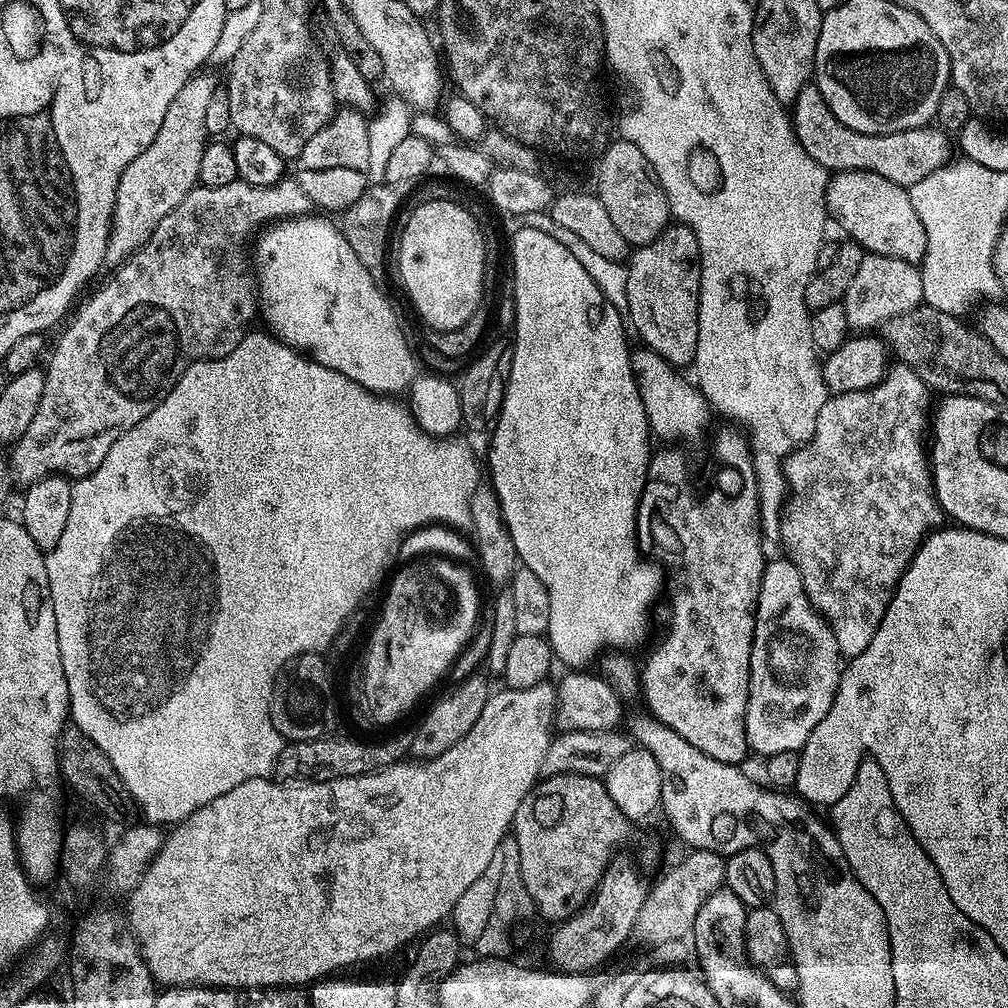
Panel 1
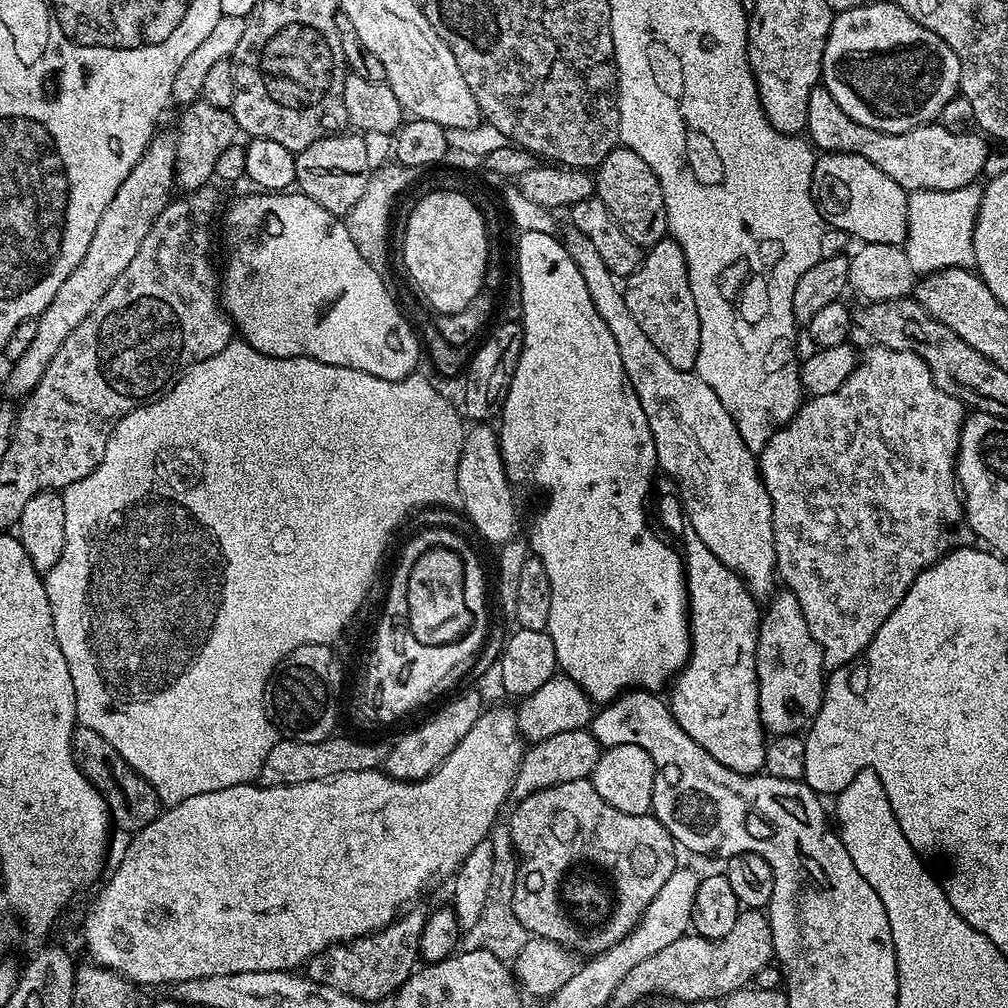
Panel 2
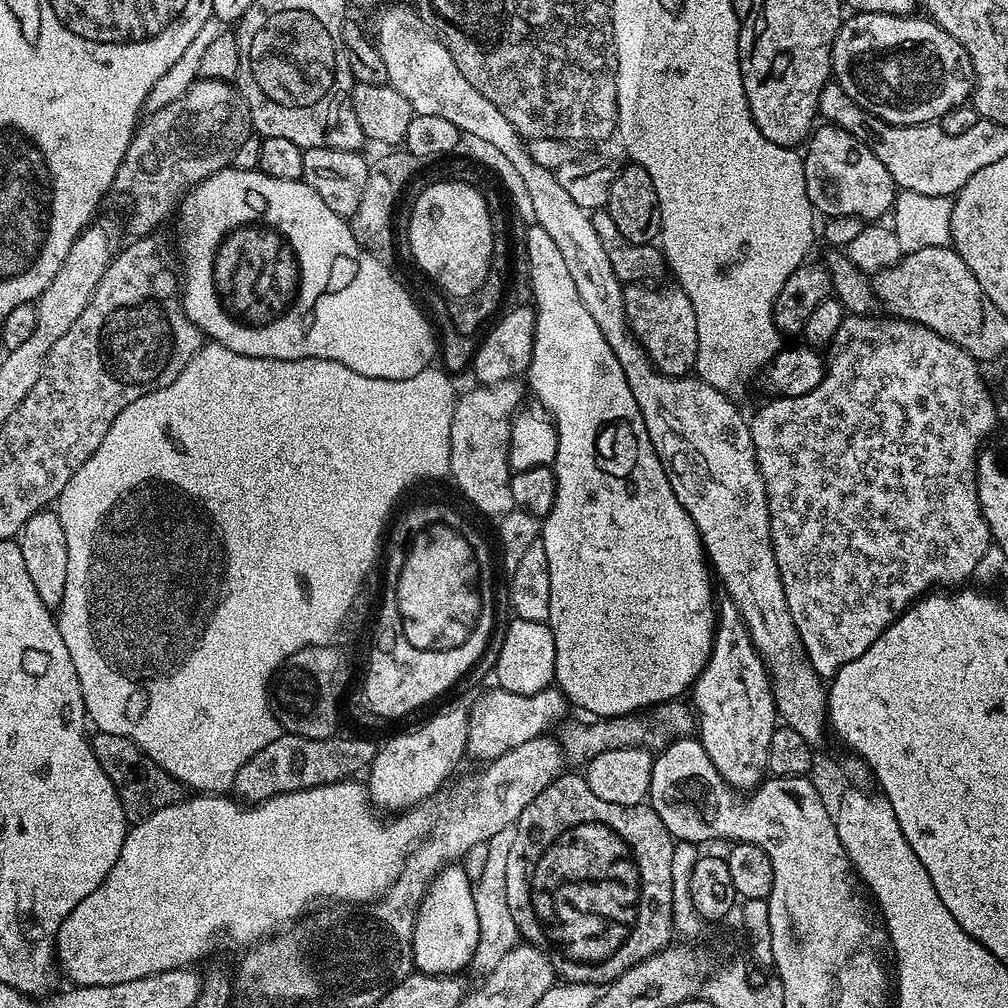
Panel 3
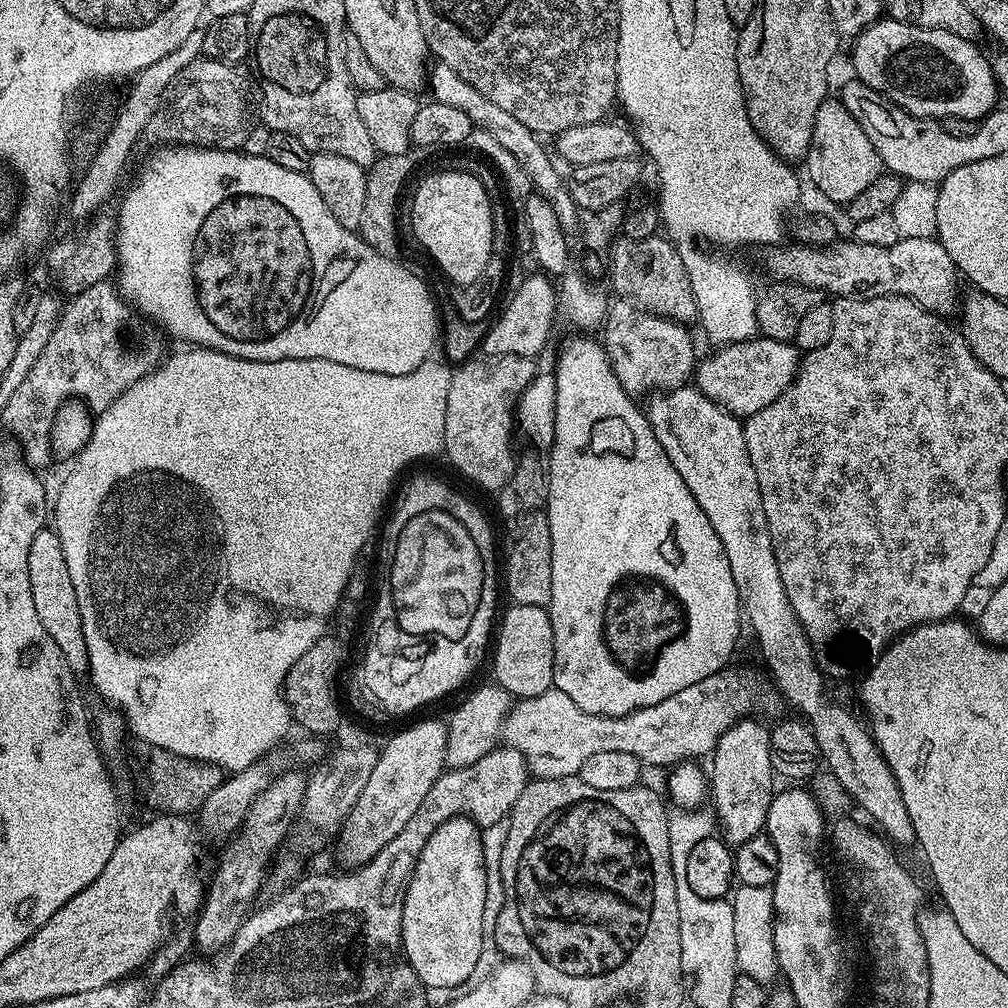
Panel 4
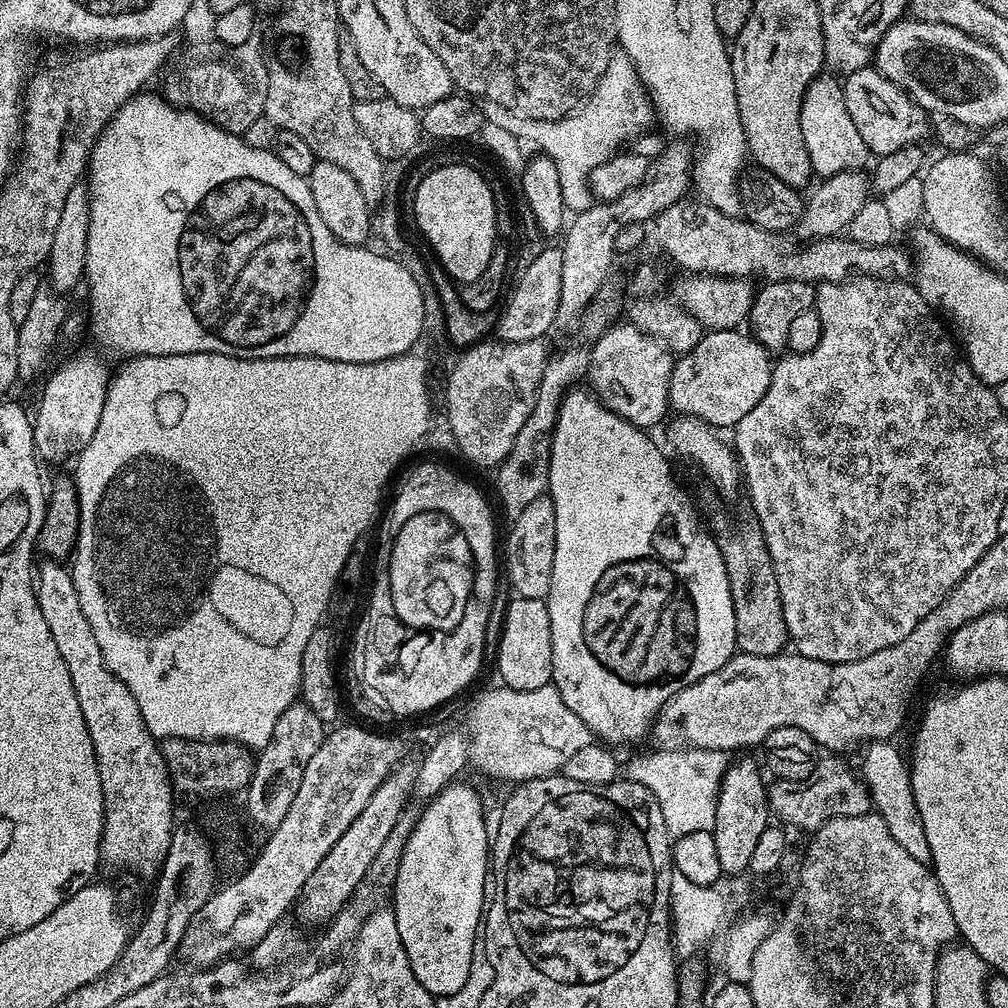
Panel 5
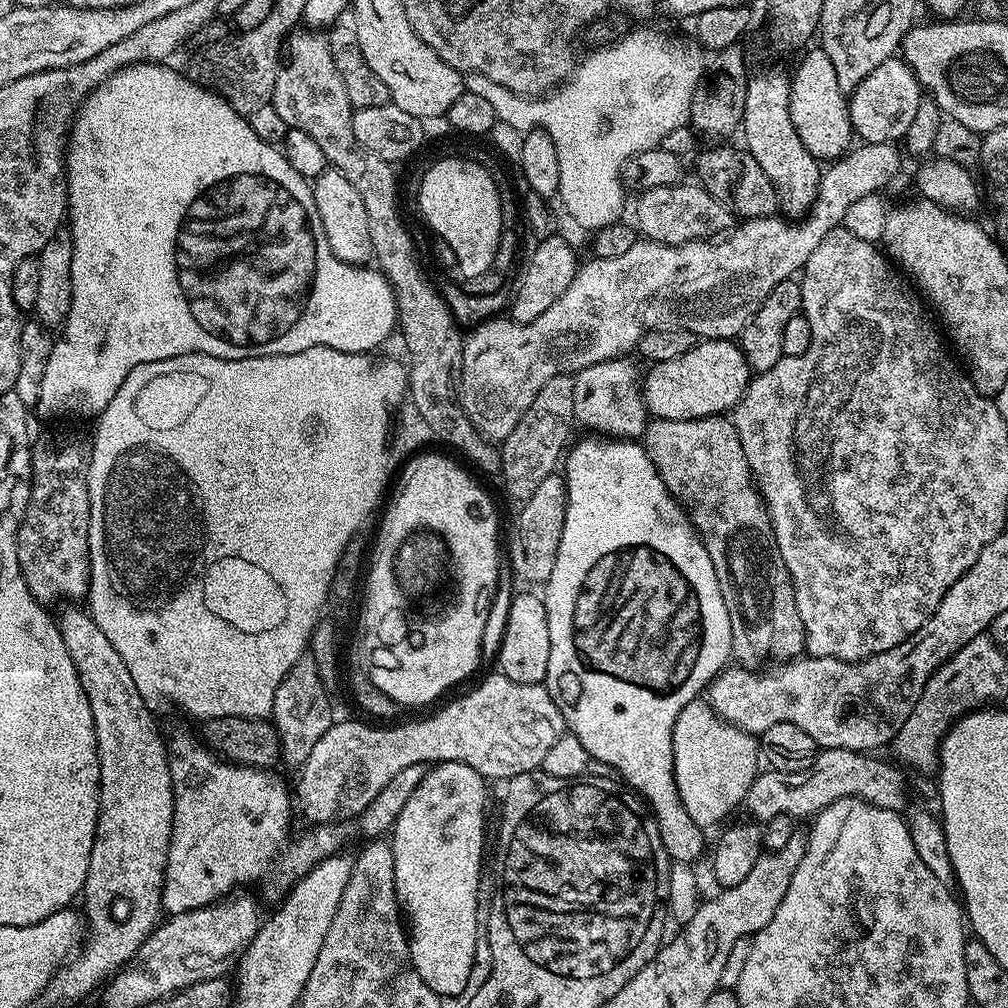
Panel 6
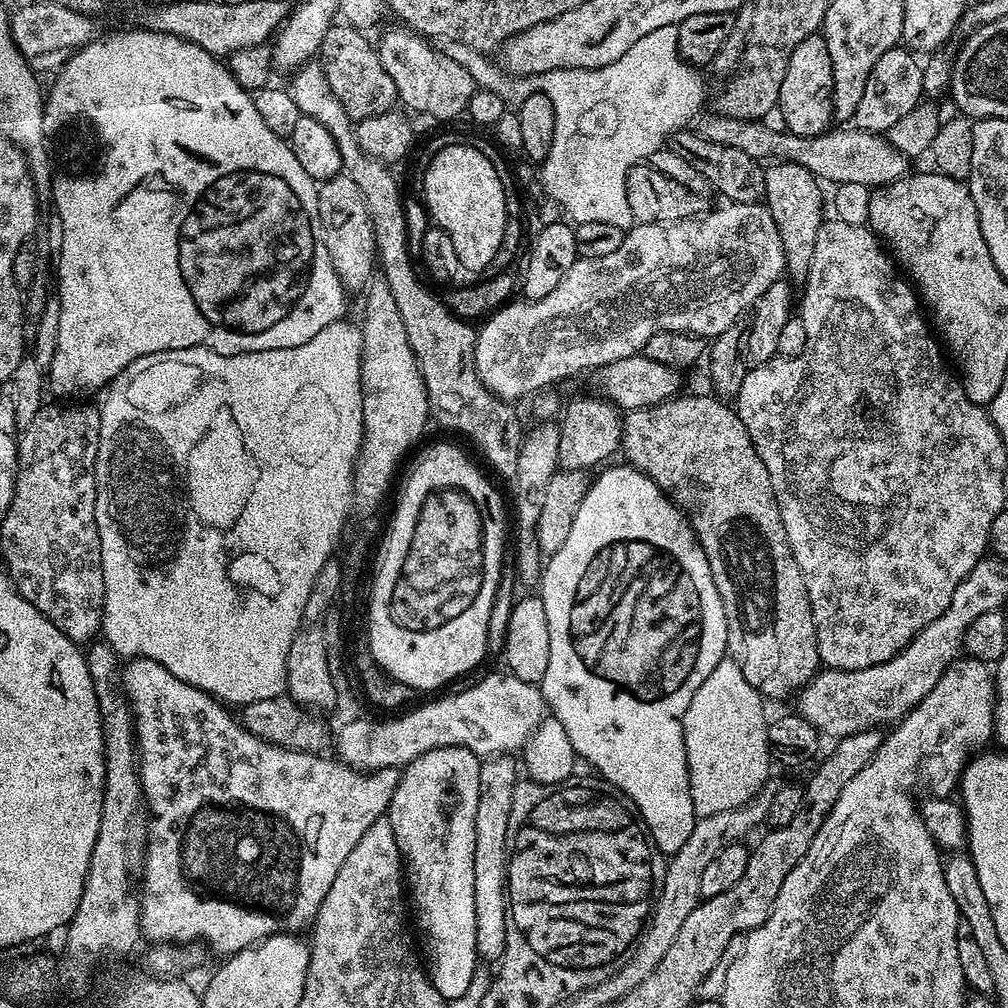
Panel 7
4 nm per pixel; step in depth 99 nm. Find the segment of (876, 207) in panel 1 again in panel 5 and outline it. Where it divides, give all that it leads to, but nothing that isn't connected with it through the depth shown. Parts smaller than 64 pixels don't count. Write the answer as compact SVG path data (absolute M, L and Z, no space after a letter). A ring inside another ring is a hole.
M832 74L815 76L802 98L802 138L806 141L813 173L820 178L863 169L863 164L870 159L866 142L862 142L858 126L854 126L854 118L846 110L844 85Z

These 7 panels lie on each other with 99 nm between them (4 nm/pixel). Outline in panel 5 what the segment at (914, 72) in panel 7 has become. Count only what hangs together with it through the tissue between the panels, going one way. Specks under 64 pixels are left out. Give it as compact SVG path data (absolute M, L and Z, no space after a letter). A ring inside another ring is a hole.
M875 66L854 70L843 77L846 110L862 134L869 153L877 157L894 154L896 150L911 148L921 143L920 139L930 132L930 116L919 108L890 78L886 78Z

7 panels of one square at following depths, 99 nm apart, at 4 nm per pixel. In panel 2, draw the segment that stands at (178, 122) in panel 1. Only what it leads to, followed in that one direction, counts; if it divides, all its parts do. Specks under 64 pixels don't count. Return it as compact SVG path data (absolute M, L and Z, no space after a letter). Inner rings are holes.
M157 131L142 158L126 174L122 186L118 186L118 194L110 198L110 206L98 218L98 226L94 230L94 238L90 238L90 246L86 246L86 254L82 254L82 262L74 266L70 278L58 286L58 294L50 298L50 306L38 317L35 317L36 329L34 342L22 354L22 358L11 361L12 369L8 372L8 392L12 396L27 397L42 382L42 374L46 374L46 366L58 354L62 342L102 302L102 294L114 286L118 274L130 266L134 254L142 246L142 238L156 221L156 215L170 202L174 192L176 175L176 132Z

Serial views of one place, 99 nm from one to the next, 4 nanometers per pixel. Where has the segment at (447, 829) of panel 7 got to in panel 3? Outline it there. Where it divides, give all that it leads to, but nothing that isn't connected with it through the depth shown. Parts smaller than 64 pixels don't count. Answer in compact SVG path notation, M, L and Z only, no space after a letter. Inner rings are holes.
M456 862L445 866L442 871L432 879L430 886L426 890L426 894L422 898L420 909L416 915L416 921L414 922L414 938L412 939L412 963L415 971L425 972L431 976L455 976L463 973L463 968L467 969L472 963L472 959L474 958L474 950L478 944L478 914L476 913L476 907L474 906L474 894L472 893L472 889L474 887L473 881L470 879L470 876L468 880L467 874L459 868L460 866L461 865Z

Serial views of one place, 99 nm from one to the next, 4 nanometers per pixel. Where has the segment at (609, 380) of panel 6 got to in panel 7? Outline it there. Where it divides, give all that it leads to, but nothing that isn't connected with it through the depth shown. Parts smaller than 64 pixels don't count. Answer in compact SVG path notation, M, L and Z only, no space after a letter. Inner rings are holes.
M599 395L580 396L567 402L558 427L559 467L564 470L588 470L591 464L603 465L612 455L619 453L624 439L624 426L621 409ZM568 408L568 409L567 409Z

